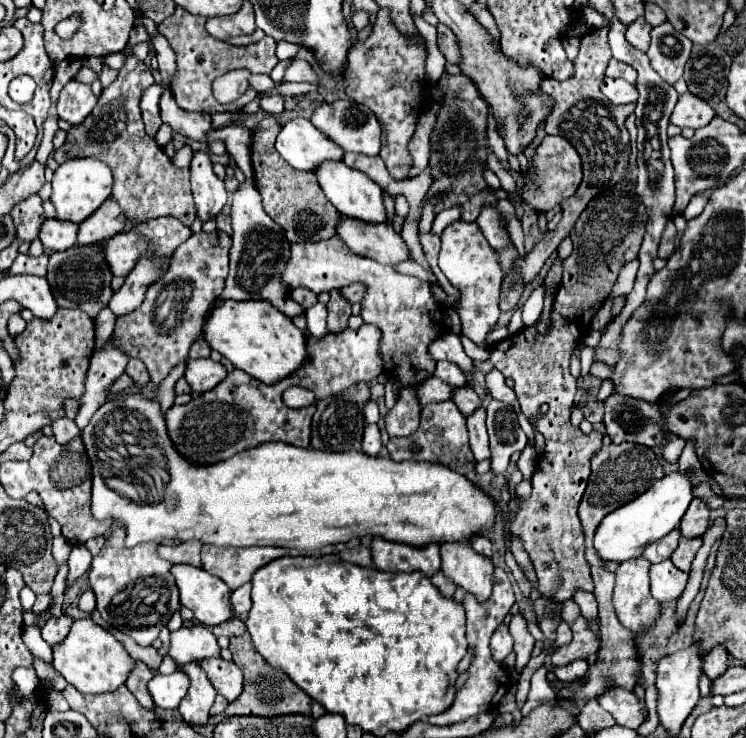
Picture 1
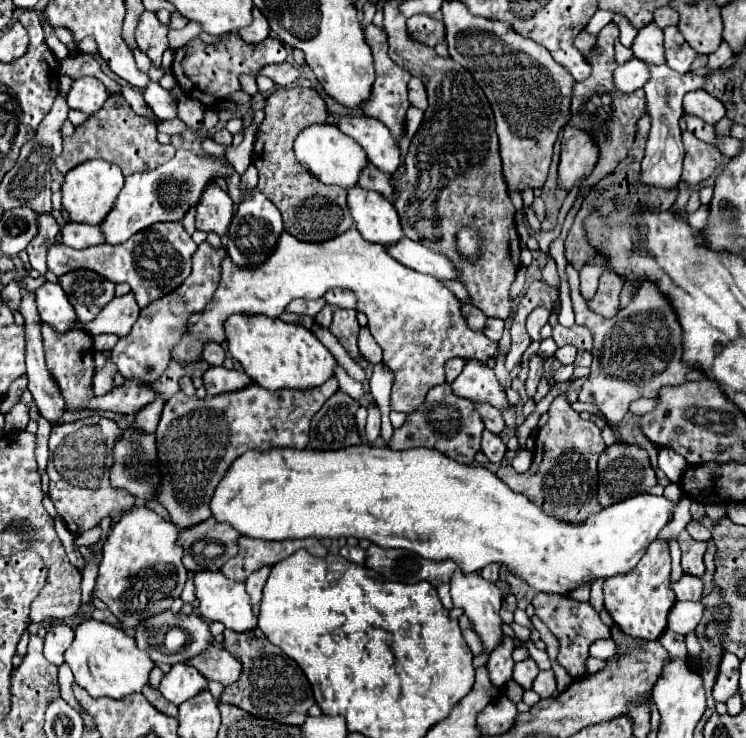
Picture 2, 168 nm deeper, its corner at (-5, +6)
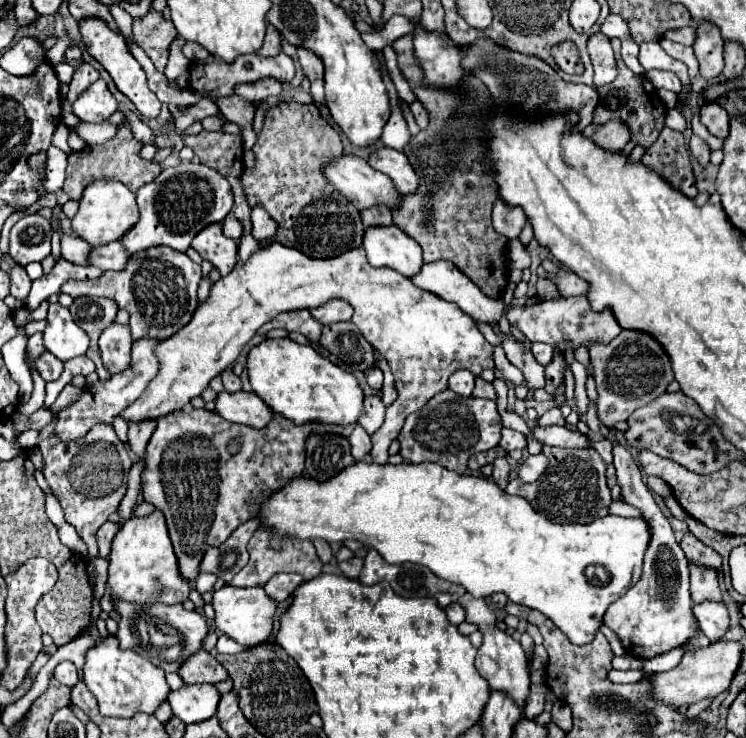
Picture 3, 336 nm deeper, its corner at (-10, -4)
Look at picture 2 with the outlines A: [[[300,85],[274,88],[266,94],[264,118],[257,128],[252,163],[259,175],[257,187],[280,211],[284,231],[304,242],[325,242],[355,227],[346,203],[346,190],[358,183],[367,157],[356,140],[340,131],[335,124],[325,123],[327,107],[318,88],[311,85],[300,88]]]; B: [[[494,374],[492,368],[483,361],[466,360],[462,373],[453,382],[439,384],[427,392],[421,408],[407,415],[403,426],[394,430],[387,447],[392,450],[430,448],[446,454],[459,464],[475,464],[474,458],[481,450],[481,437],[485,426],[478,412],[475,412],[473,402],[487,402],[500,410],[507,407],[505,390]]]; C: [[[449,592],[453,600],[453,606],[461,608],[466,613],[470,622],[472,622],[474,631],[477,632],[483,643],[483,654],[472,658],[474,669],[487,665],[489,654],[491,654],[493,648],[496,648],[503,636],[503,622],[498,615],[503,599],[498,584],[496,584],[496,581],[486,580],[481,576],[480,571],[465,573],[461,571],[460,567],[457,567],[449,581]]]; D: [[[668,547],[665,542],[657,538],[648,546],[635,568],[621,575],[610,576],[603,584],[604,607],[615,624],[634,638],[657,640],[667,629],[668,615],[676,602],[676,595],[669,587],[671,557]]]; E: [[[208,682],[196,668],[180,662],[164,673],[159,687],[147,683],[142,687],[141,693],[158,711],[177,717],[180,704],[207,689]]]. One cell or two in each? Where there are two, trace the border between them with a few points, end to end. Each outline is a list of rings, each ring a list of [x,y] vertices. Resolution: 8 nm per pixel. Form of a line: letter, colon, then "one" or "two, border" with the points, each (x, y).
A: two, border (324, 123), (307, 124), (293, 138), (292, 151), (295, 159), (324, 183), (346, 189)
B: two, border (449, 383), (449, 388), (455, 395), (460, 395), (473, 401)
C: one
D: one
E: two, border (158, 687), (157, 689), (178, 707)

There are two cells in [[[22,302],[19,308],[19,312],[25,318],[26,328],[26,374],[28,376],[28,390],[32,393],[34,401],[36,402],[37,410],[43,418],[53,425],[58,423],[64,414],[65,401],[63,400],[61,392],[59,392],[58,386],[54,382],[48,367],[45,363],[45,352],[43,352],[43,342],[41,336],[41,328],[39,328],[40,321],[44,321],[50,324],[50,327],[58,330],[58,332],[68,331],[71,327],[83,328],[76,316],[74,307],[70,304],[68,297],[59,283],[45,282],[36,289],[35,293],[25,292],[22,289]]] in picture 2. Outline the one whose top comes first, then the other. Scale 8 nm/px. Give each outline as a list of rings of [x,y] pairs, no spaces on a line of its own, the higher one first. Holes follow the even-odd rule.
[[[47,281],[37,288],[35,303],[41,321],[50,324],[58,332],[68,331],[71,327],[83,328],[84,324],[79,321],[59,283]]]
[[[22,289],[22,302],[19,308],[19,312],[25,318],[25,328],[26,328],[26,374],[28,376],[28,390],[32,393],[34,401],[36,402],[37,410],[43,418],[48,420],[48,422],[53,425],[58,423],[64,414],[65,401],[63,400],[61,392],[59,392],[58,386],[54,382],[50,372],[48,372],[48,367],[45,363],[45,352],[43,352],[43,342],[41,336],[41,328],[39,324],[41,321],[38,309],[35,303],[35,293],[25,292]]]

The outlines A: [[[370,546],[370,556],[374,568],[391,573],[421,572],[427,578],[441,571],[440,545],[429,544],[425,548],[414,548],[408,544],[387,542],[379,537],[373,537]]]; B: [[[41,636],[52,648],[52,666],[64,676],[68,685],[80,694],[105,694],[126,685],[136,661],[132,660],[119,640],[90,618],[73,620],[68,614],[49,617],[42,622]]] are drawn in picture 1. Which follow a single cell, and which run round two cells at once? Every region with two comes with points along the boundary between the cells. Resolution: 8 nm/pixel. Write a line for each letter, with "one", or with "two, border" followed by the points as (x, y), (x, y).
A: one
B: two, border (74, 620), (68, 634), (52, 649)

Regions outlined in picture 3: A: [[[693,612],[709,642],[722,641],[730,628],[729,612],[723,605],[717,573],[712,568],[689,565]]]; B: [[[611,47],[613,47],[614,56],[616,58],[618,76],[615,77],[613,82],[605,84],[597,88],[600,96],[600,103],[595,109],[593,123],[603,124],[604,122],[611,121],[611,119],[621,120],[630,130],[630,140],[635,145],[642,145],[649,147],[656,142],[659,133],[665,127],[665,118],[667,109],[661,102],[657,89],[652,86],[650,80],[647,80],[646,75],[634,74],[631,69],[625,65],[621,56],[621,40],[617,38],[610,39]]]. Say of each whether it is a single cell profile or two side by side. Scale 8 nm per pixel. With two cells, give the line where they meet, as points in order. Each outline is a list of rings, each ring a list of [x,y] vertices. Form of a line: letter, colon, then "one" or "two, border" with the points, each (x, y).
A: two, border (722, 603), (706, 600), (694, 604)
B: one

